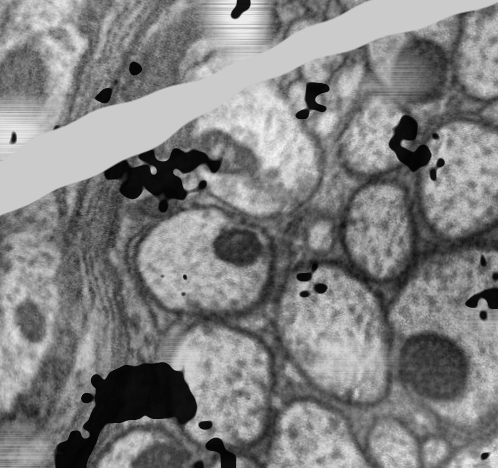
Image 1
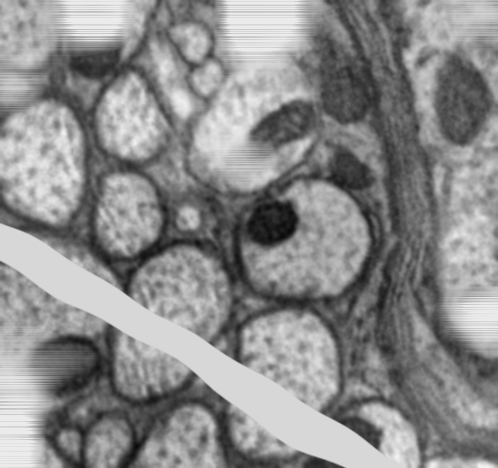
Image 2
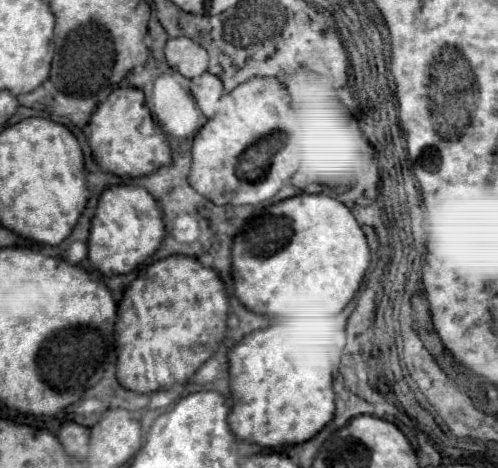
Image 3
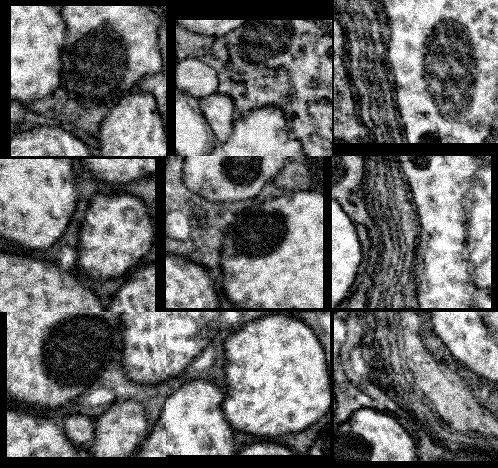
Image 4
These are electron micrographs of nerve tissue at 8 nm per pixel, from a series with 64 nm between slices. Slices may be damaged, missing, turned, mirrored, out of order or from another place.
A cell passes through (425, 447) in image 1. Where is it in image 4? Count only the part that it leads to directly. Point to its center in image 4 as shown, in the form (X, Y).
(80, 428)

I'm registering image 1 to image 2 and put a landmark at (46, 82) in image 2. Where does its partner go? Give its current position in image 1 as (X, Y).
(464, 110)

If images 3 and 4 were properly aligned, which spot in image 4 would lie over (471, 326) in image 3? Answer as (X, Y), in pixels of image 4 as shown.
(472, 318)

